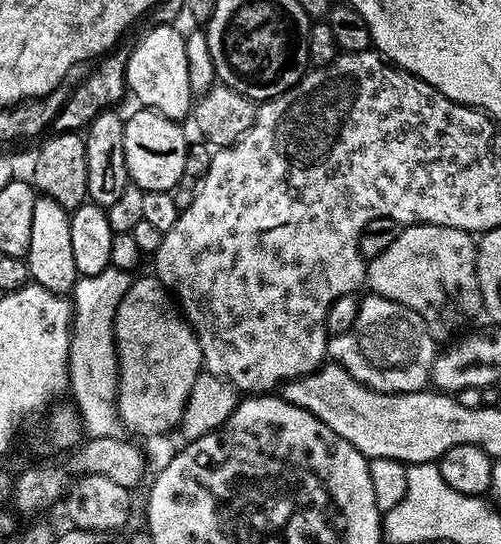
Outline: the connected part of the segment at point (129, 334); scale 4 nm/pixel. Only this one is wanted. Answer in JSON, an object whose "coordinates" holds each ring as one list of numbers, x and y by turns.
{"coordinates":[[156,276,150,278,135,277,131,286,127,290,127,294,120,301,119,310,115,314,114,322,114,338,115,348,118,353,118,389,117,389,117,407,121,417,123,427,128,431,131,430,134,434,142,434,143,439,148,439,154,434,169,435,170,429,177,427,181,423,184,416,184,410,188,404,188,396,192,392,192,384,196,384,199,374,203,373,202,353,200,352,200,344,198,338,194,334,194,330,186,321,181,309,176,305,175,299,172,297,169,290,162,281]]}

